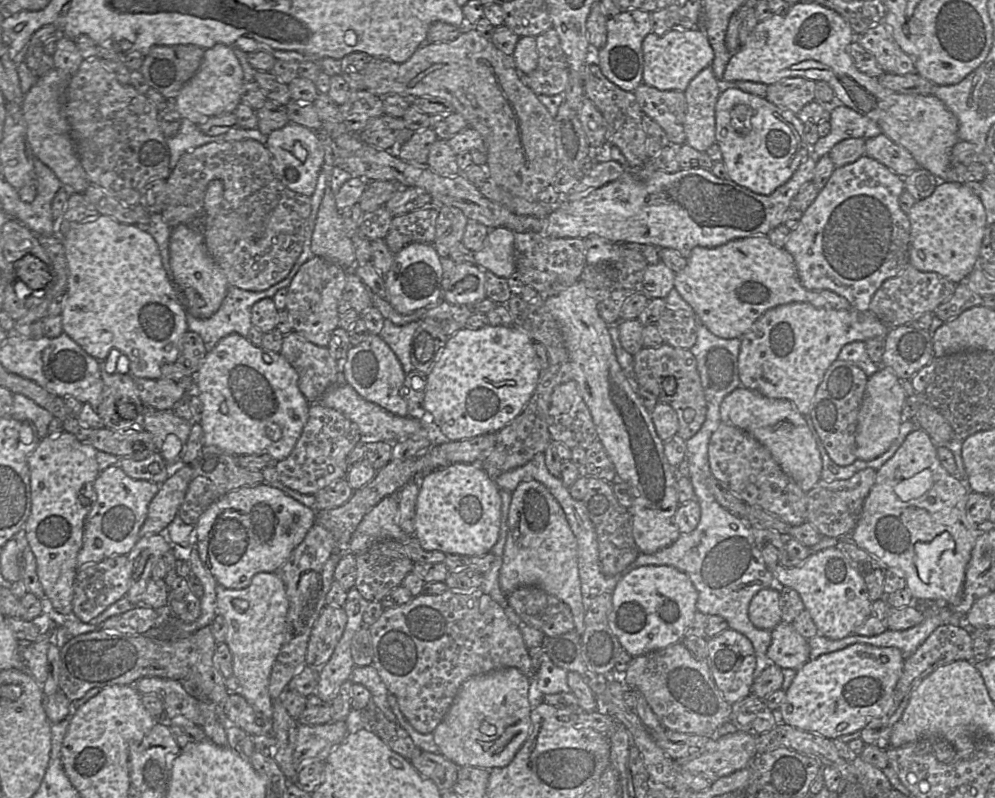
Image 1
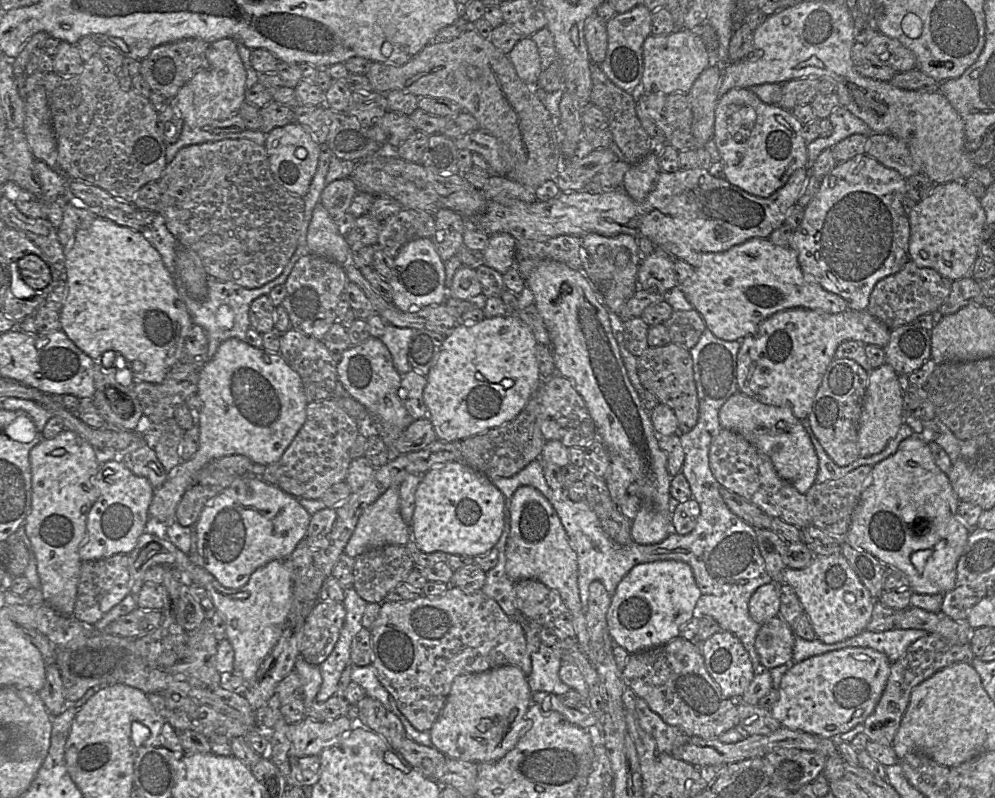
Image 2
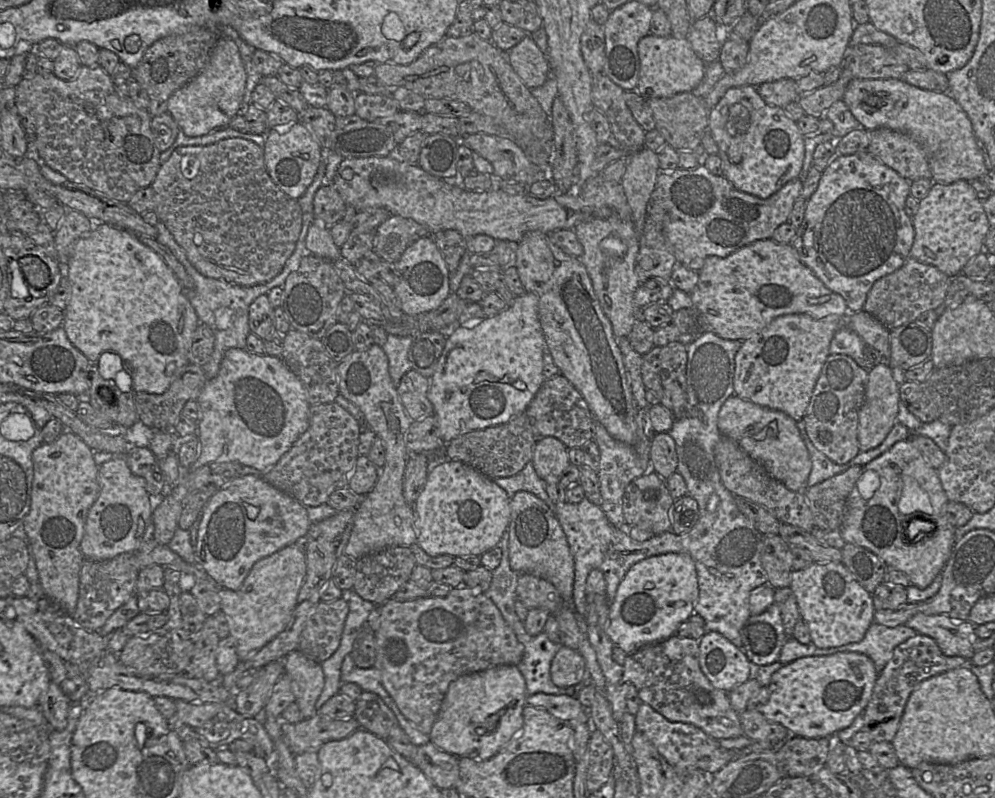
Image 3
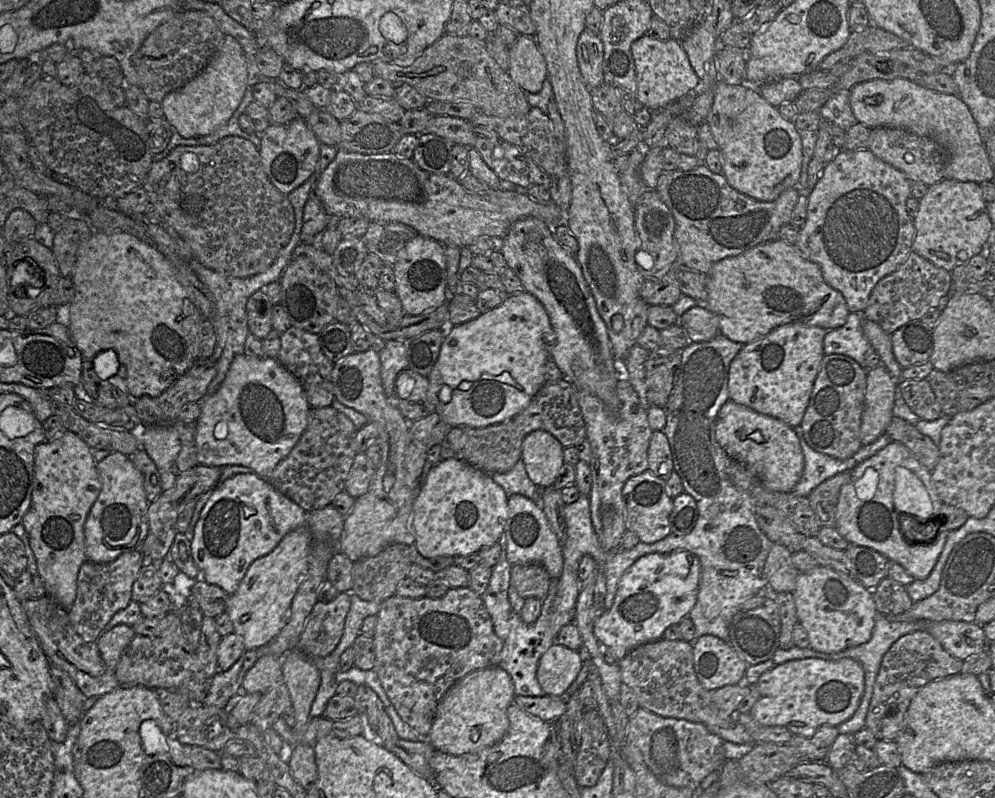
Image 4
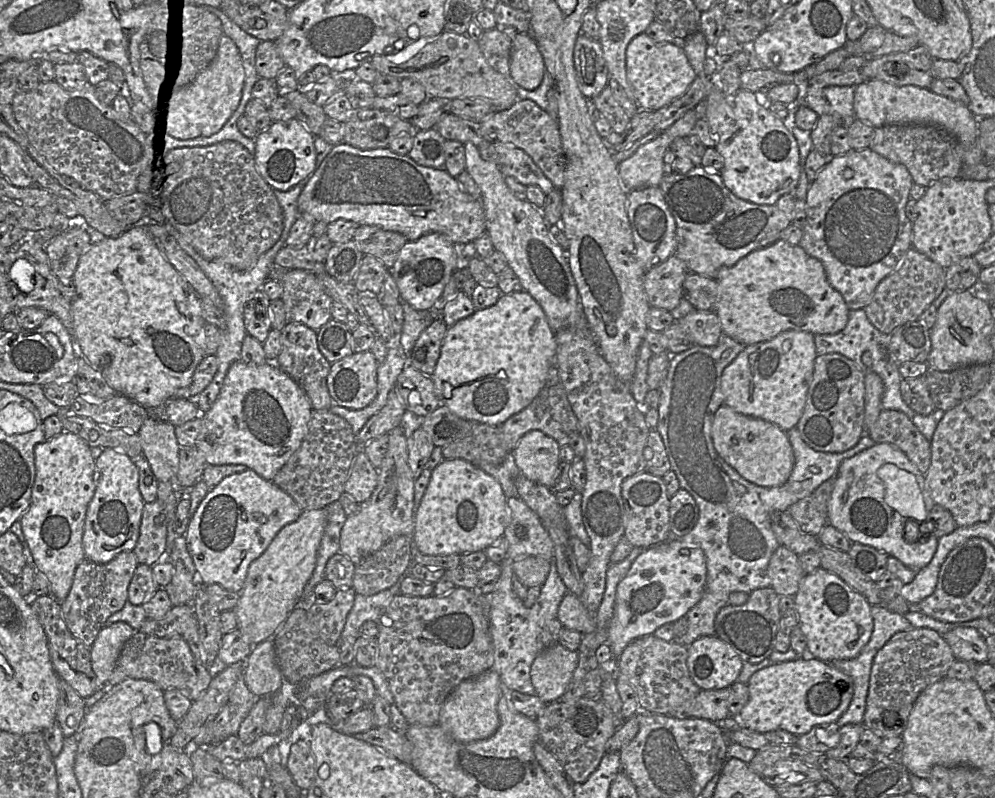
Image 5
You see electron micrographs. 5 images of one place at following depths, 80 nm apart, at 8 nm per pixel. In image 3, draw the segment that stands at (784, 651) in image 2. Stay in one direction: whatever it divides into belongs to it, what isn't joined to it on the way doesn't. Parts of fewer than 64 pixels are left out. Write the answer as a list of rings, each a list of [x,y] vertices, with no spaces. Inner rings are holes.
[[[775,602],[761,614],[751,615],[740,634],[743,652],[751,663],[758,666],[777,662],[788,639]]]

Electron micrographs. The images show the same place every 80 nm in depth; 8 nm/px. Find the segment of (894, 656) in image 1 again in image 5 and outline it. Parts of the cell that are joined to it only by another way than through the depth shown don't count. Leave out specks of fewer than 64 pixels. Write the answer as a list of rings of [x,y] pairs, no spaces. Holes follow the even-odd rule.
[[[806,654],[756,671],[747,682],[747,687],[748,702],[737,715],[732,716],[737,725],[760,733],[785,730],[796,736],[809,732],[814,726],[836,722],[849,706],[853,695],[853,682],[848,675]]]

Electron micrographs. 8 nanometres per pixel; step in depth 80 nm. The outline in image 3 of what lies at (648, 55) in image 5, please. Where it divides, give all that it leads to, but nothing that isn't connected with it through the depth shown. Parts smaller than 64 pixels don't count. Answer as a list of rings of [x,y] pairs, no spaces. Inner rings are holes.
[[[648,34],[638,42],[640,72],[636,91],[645,99],[667,98],[693,91],[702,81],[706,64],[694,52],[687,38]]]

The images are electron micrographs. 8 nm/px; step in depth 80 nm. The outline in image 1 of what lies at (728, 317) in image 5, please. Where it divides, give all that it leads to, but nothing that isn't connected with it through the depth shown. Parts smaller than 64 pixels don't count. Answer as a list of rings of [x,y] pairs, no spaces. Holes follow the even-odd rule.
[[[753,236],[731,240],[714,248],[694,247],[686,266],[675,274],[674,287],[693,308],[703,325],[714,335],[724,339],[742,338],[752,325],[768,310],[793,302],[809,303],[815,307],[848,310],[850,302],[830,290],[808,290],[799,280],[792,256],[773,246],[767,236]]]

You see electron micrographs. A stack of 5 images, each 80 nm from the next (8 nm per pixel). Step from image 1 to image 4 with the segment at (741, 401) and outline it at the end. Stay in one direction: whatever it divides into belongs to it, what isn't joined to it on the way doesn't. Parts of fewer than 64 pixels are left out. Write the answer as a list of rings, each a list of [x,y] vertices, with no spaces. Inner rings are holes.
[[[728,400],[720,409],[715,426],[716,440],[726,454],[744,465],[768,490],[791,492],[804,470],[799,438],[785,422]]]

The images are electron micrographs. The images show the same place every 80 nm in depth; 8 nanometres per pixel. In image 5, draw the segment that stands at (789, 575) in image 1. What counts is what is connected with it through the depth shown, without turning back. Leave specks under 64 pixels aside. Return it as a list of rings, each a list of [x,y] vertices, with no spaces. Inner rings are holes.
[[[819,567],[806,574],[794,595],[798,627],[806,639],[807,654],[823,662],[852,659],[873,631],[871,605],[837,575]]]

